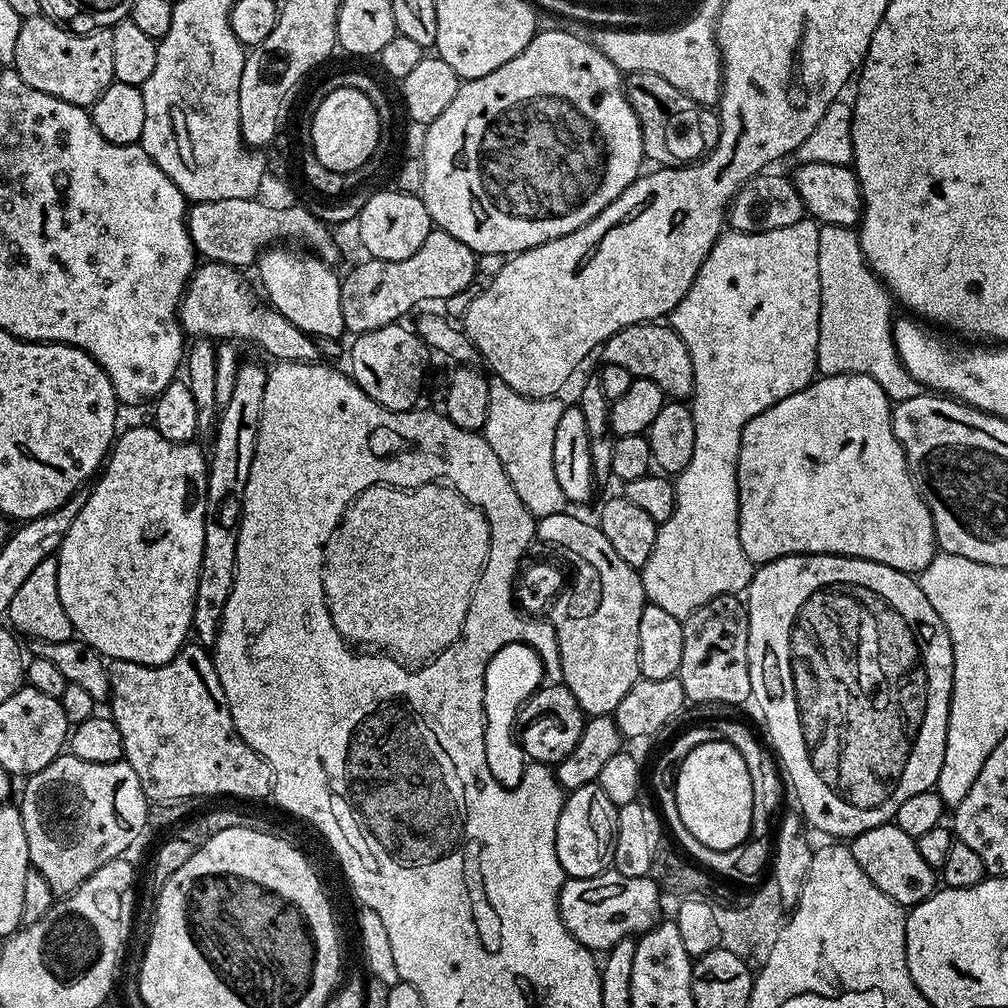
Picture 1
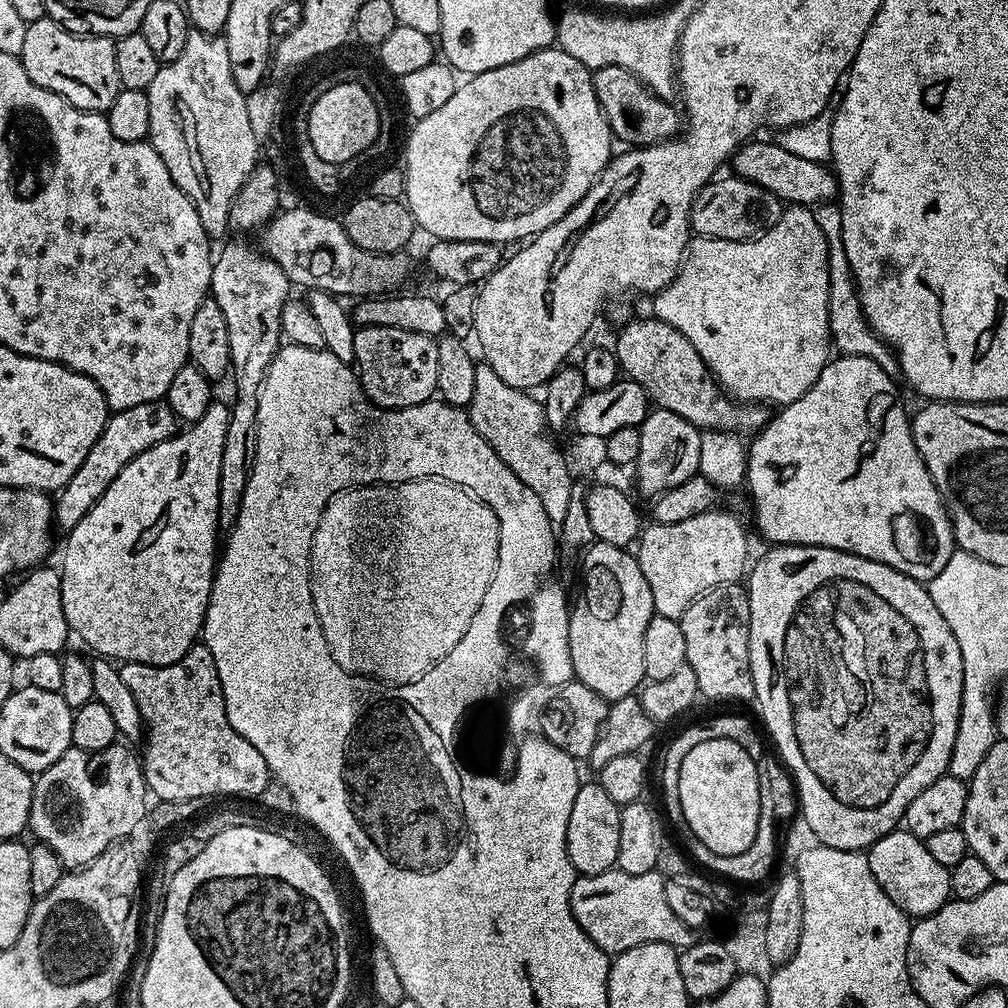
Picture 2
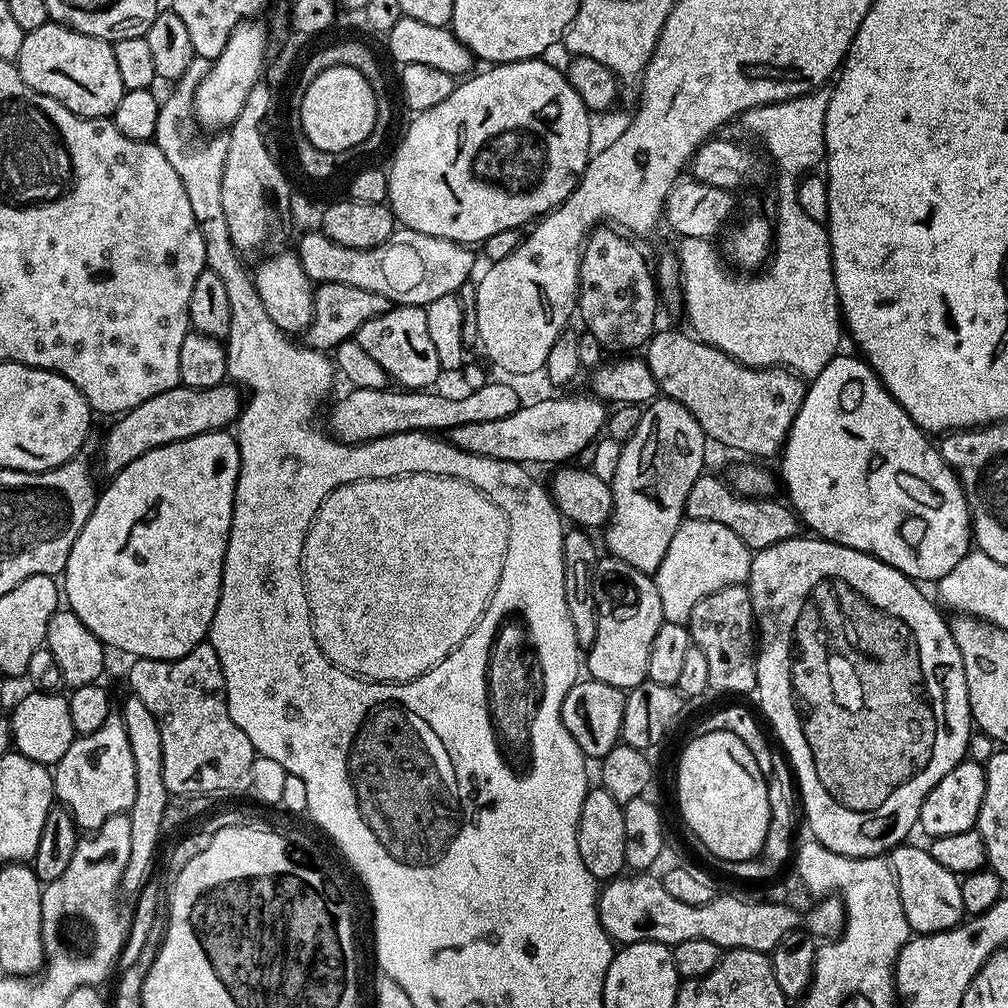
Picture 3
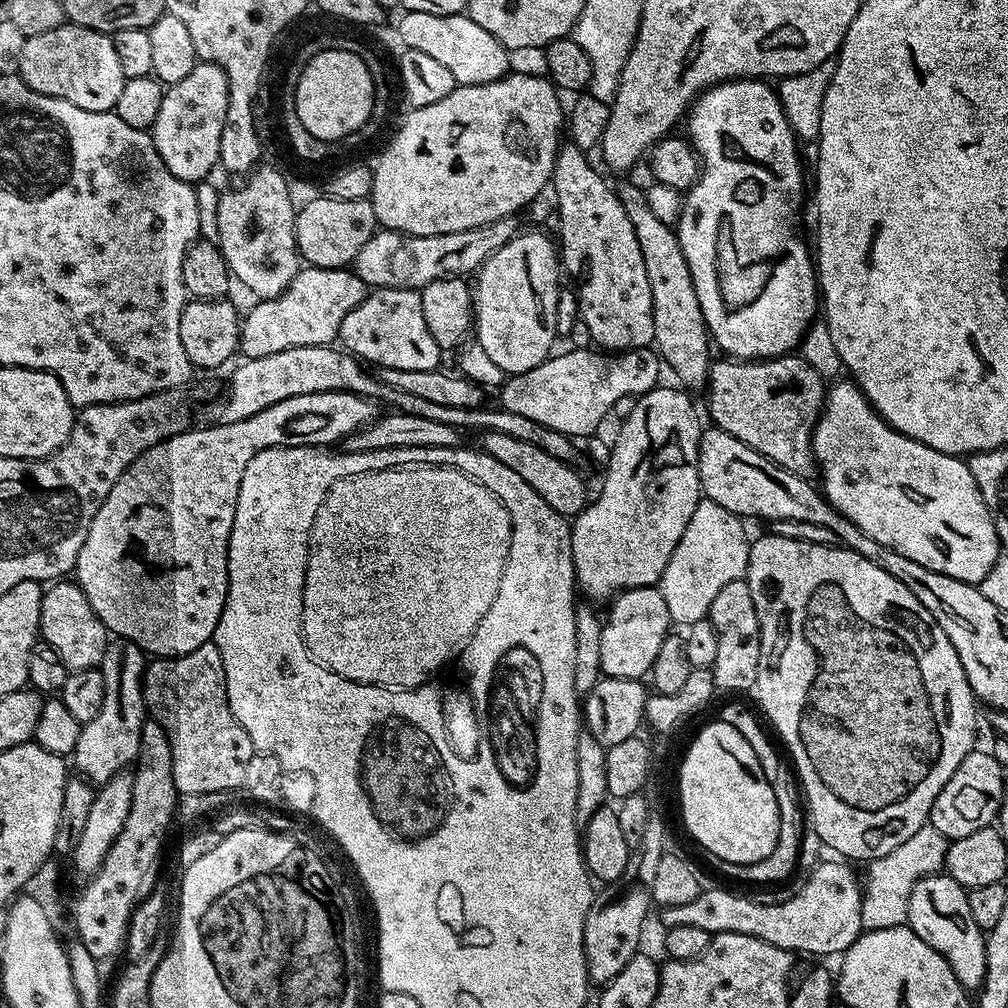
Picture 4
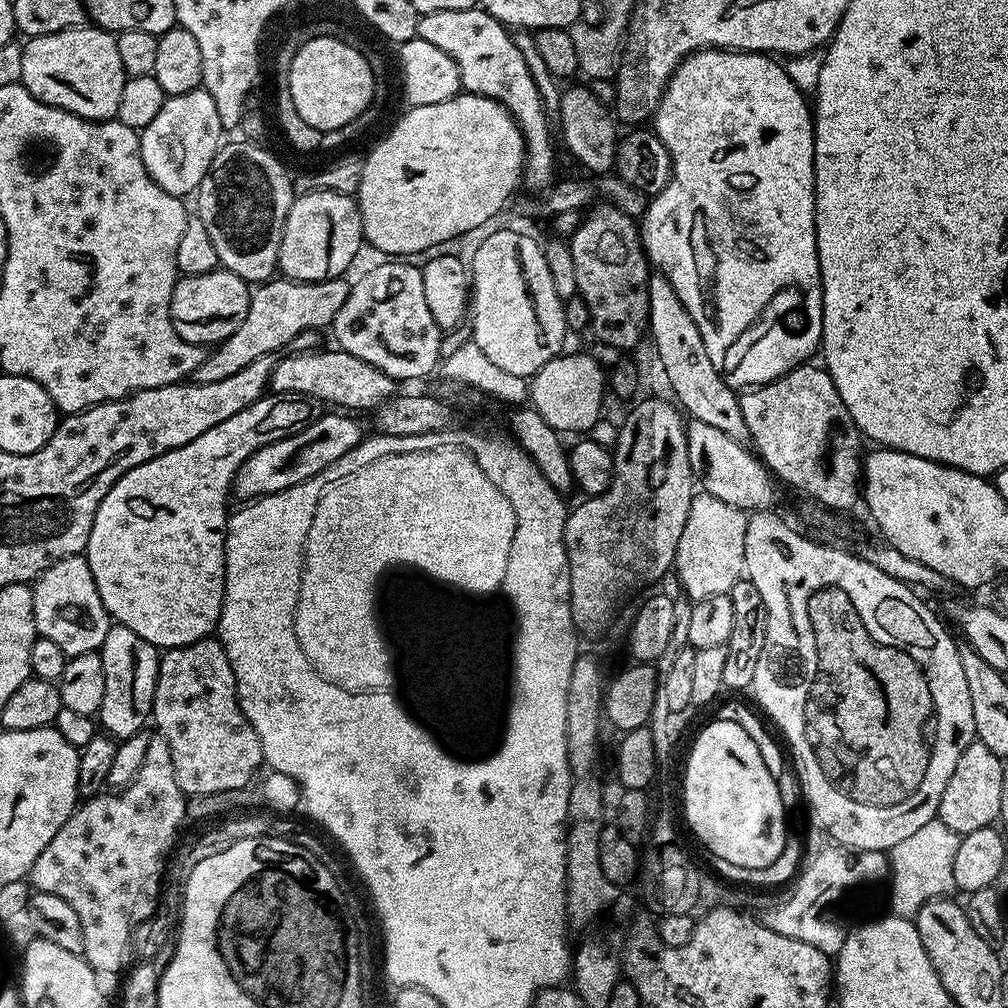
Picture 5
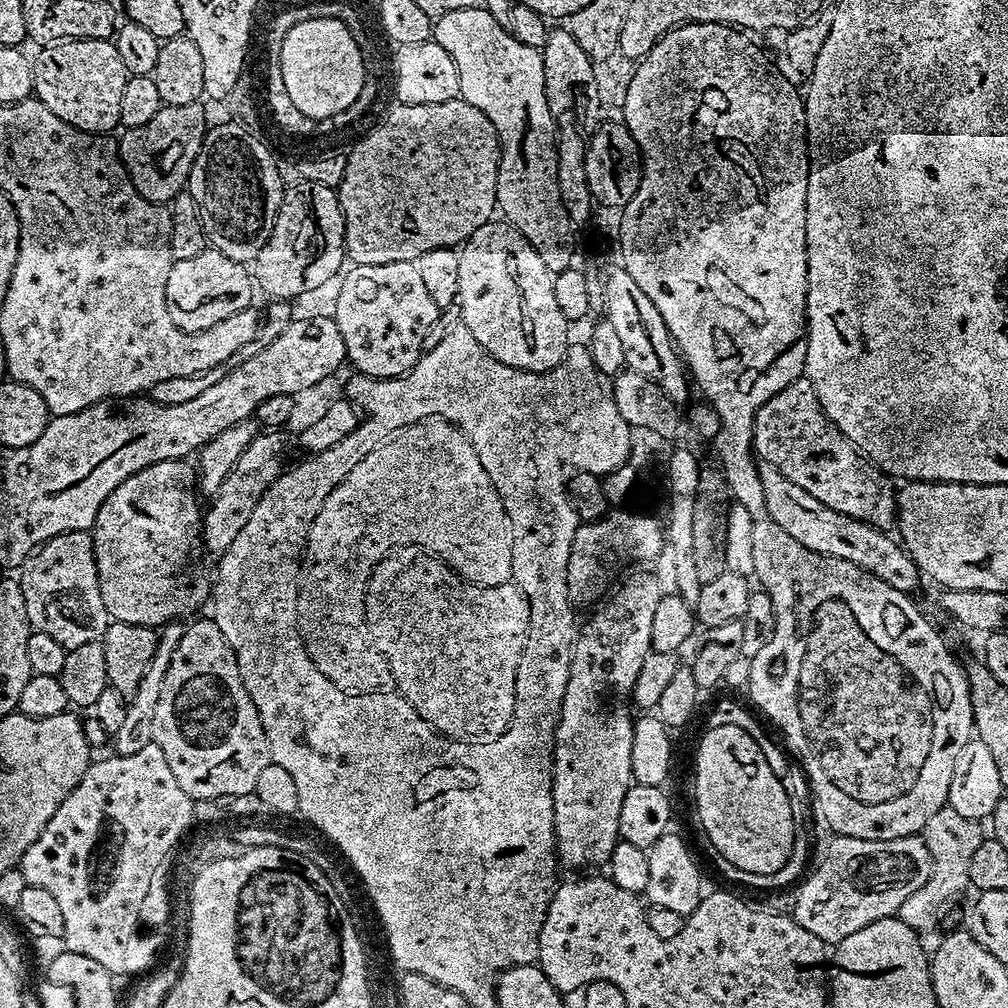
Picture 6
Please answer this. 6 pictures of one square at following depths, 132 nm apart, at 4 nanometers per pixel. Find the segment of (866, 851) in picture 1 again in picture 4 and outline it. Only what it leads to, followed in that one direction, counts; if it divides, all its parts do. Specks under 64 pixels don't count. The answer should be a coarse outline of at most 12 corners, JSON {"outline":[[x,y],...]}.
{"outline":[[947,874],[910,890],[907,927],[965,990],[986,978],[986,932]]}

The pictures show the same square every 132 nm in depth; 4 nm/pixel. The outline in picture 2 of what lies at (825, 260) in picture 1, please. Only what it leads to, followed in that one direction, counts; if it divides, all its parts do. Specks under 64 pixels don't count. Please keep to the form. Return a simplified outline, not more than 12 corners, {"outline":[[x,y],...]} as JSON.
{"outline":[[839,203],[817,204],[826,234],[832,347],[870,358],[900,376],[896,354],[876,335],[860,305],[842,246]]}

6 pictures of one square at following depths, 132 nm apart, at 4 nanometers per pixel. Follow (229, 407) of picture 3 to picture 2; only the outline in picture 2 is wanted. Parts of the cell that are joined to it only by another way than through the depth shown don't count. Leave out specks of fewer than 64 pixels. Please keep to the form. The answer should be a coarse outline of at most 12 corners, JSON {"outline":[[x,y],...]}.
{"outline":[[167,399],[109,415],[54,500],[67,534],[135,456],[178,431]]}

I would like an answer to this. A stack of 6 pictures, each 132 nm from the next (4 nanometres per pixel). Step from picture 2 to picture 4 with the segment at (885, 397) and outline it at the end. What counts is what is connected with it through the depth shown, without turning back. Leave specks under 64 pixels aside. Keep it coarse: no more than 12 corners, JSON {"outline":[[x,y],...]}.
{"outline":[[840,378],[824,497],[874,542],[979,585],[1002,549],[959,456]]}

